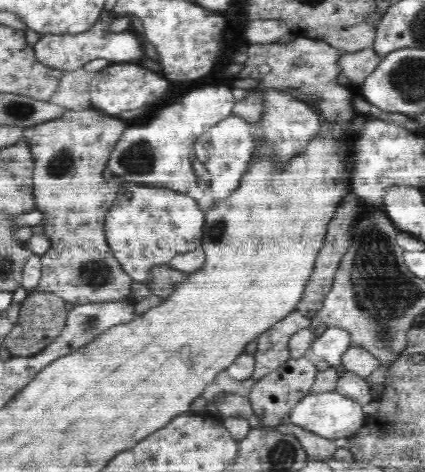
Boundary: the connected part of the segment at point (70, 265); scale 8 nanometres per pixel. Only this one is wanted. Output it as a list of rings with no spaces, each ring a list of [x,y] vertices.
[[[89,109],[65,111],[63,115],[47,123],[25,129],[23,138],[30,144],[34,161],[32,175],[35,210],[43,212],[43,237],[51,242],[47,253],[41,256],[42,276],[30,293],[54,293],[66,302],[81,305],[93,301],[130,300],[133,280],[115,259],[104,233],[107,209],[111,209],[122,186],[123,177],[104,173],[110,153],[129,125],[115,116],[107,116],[99,110]]]

